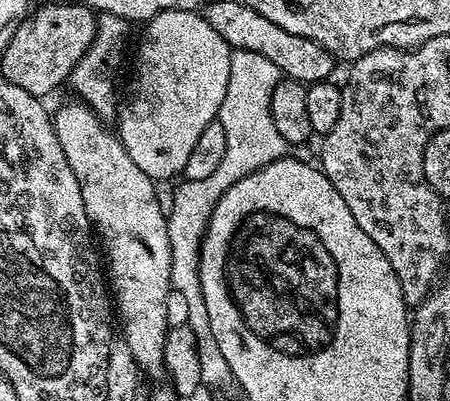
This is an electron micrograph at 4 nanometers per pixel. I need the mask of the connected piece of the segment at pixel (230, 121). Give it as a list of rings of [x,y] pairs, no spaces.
[[[240,50],[233,52],[227,94],[223,98],[223,106],[217,111],[217,119],[227,134],[227,154],[223,154],[223,162],[219,162],[223,189],[237,184],[245,176],[253,176],[263,166],[290,155],[290,144],[279,135],[279,130],[275,130],[275,122],[271,122],[271,94],[282,78],[275,62],[267,62],[263,54]]]

